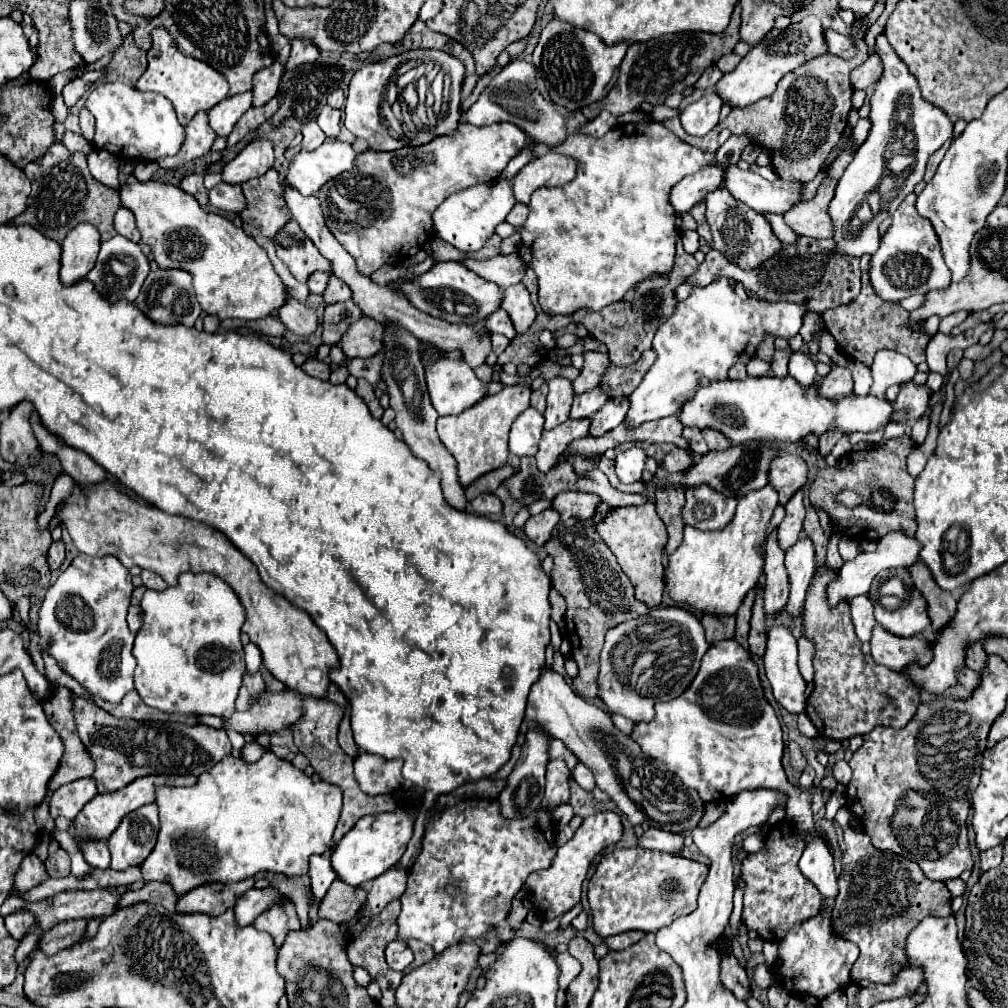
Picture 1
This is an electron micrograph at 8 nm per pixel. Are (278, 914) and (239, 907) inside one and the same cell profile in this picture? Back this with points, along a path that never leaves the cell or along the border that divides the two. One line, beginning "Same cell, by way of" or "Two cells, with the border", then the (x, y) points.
Two cells, with the border (253, 925), (254, 920), (258, 916), (260, 916), (260, 914), (262, 914), (264, 910), (267, 910), (271, 905), (284, 902), (284, 900)

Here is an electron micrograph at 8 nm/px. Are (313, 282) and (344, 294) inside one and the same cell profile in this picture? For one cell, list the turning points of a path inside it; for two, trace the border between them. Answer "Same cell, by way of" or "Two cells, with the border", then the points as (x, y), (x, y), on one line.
Two cells, with the border (321, 295), (326, 291), (331, 276)

